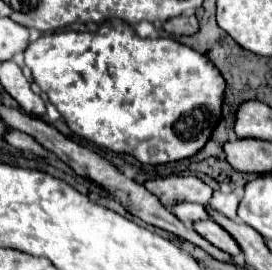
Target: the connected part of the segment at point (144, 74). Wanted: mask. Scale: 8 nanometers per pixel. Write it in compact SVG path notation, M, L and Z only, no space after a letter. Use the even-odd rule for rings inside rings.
M109 19L101 23L95 32L61 31L41 35L37 41L27 45L25 65L31 69L33 81L57 107L75 135L115 153L133 155L145 165L161 165L195 155L205 145L217 121L221 119L219 115L225 81L221 73L211 65L211 61L169 37L141 39L133 27L121 19ZM197 109L201 119L183 121L183 131L175 131L175 123L187 117L193 119Z

